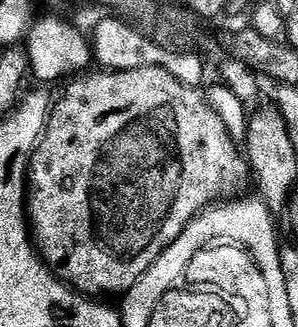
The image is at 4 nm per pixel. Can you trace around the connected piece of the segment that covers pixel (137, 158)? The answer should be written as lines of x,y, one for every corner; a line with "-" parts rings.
163,68
123,70
122,72
96,71
78,75
76,79
69,82
74,84
66,86
61,101
58,104
56,101
52,105
45,135
42,136
40,144
37,145
37,151
29,162
27,223
42,261
58,280
90,298
109,298
105,296
113,296
116,292
124,294
131,290
131,286
141,284
143,274
147,274
156,265
159,254
169,252
173,244
184,237
181,235
184,234
185,227
192,220
196,221
201,213
214,202
220,201
221,195
225,195
225,198
232,197
229,195
232,194
233,188
239,187
244,182
245,176
247,180
250,171
242,149
226,132
217,112
207,103
206,97
198,89
188,88
181,84

